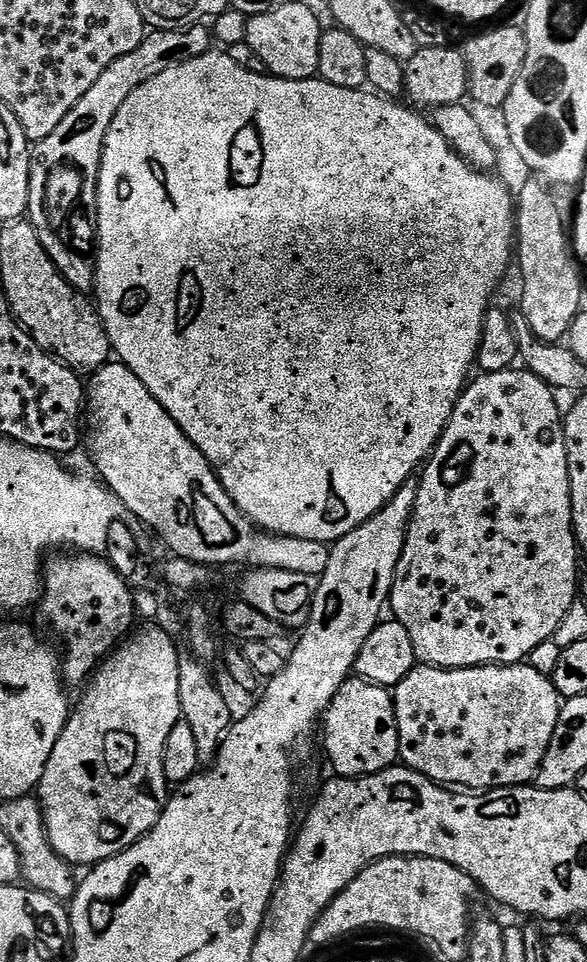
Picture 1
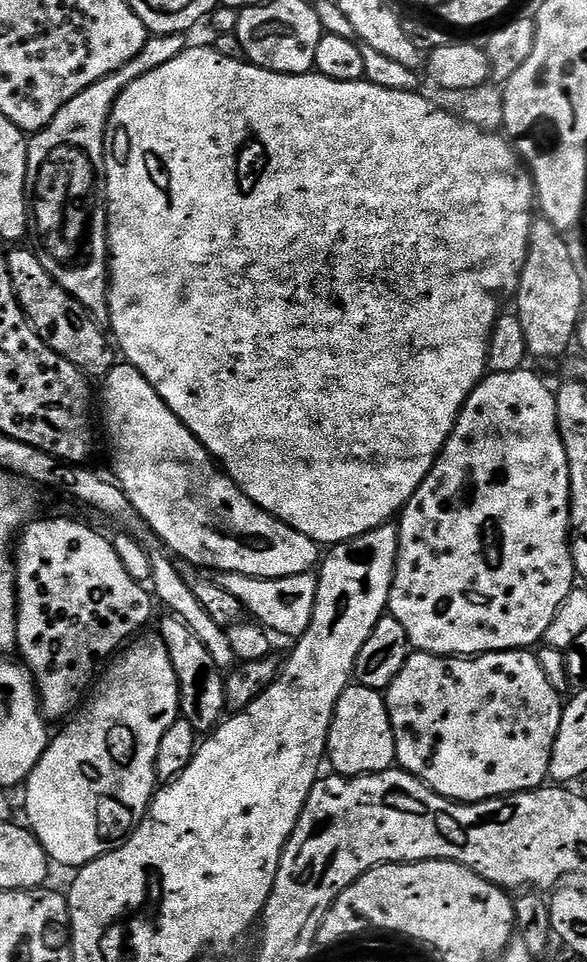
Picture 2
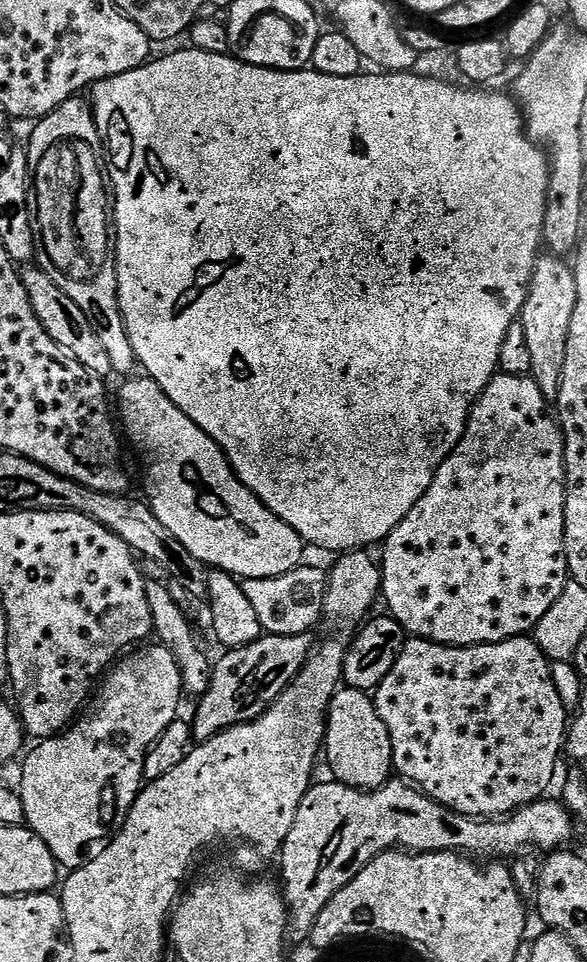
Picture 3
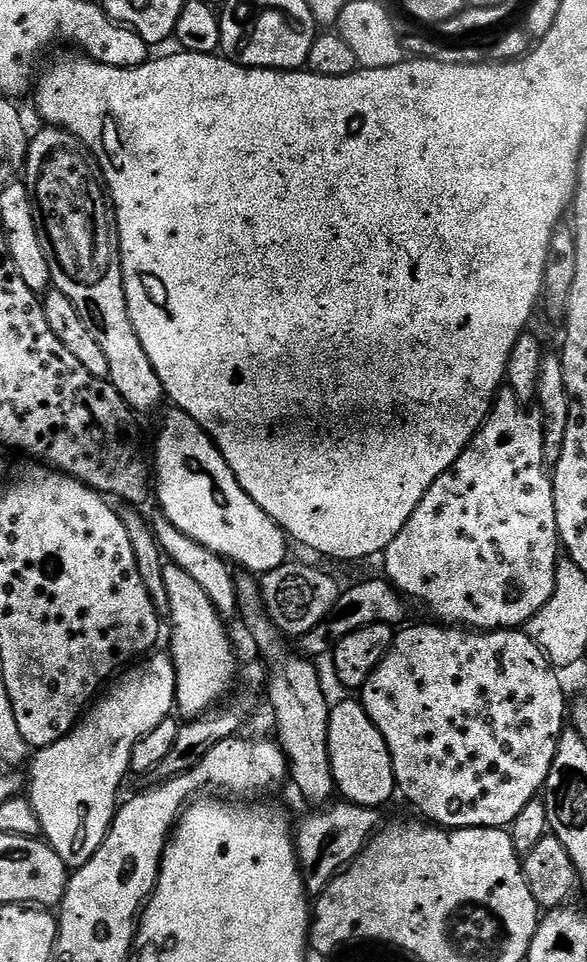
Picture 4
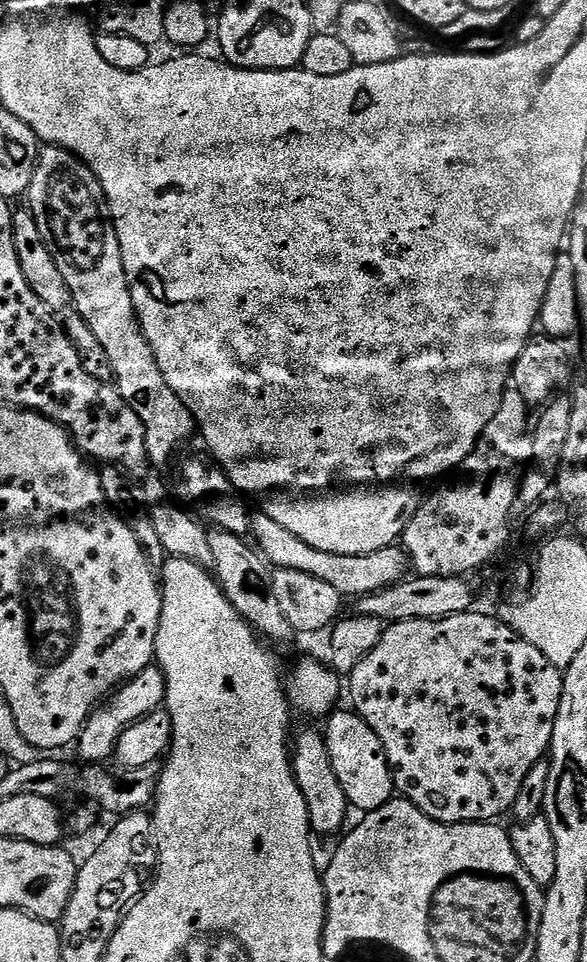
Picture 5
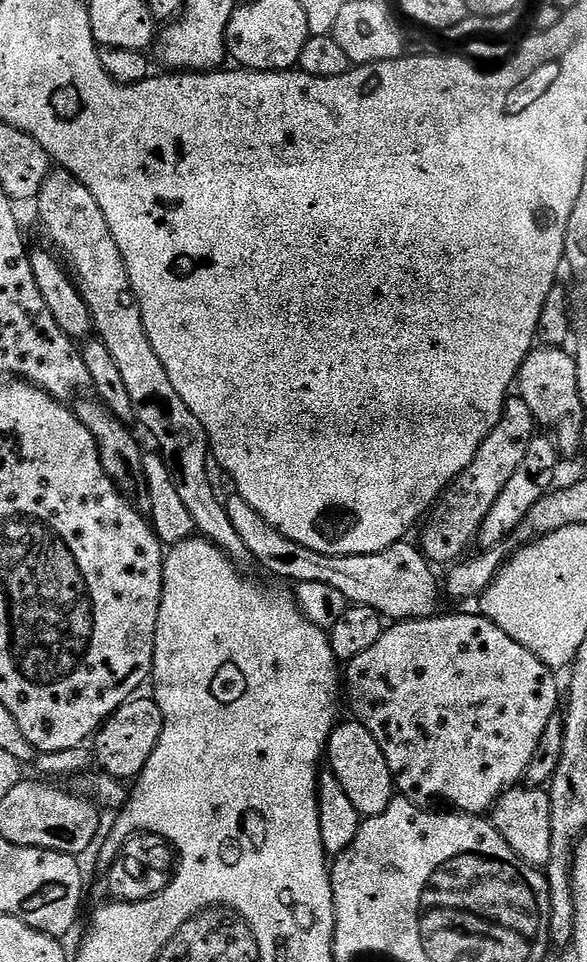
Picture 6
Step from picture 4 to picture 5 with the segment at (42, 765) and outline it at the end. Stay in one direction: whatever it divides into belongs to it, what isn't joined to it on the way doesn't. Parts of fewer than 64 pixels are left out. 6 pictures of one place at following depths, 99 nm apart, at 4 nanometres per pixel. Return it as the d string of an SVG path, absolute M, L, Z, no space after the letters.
M153 666L142 670L135 678L126 684L121 684L111 696L107 697L92 713L92 717L84 723L80 732L78 749L80 748L79 759L84 762L104 762L113 755L118 746L118 738L134 722L138 722L144 716L157 711L164 703L166 694L166 682L159 666Z

